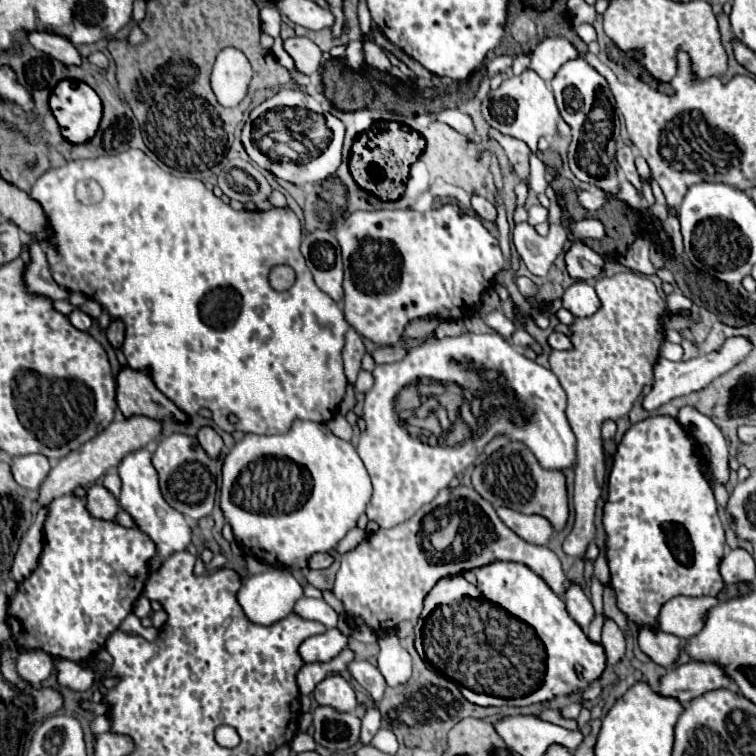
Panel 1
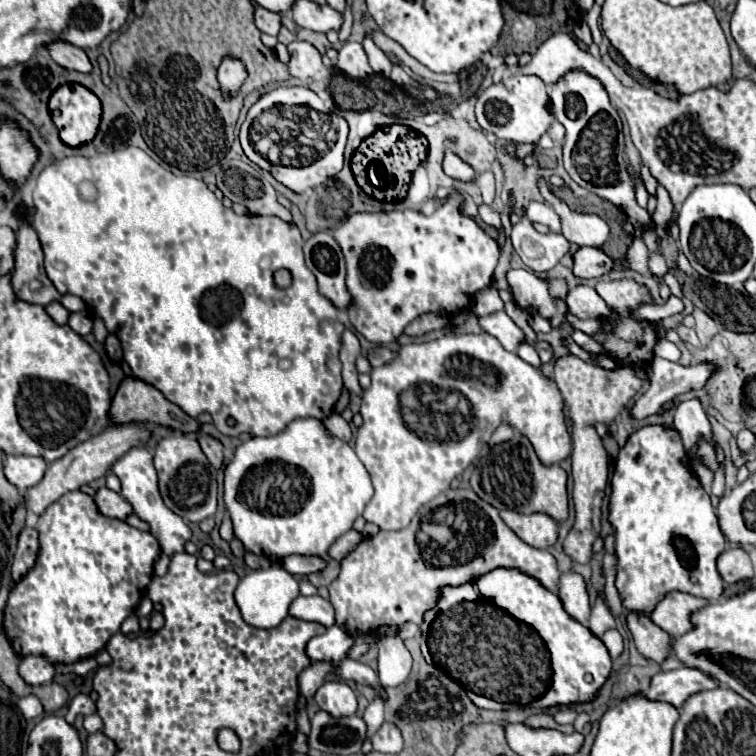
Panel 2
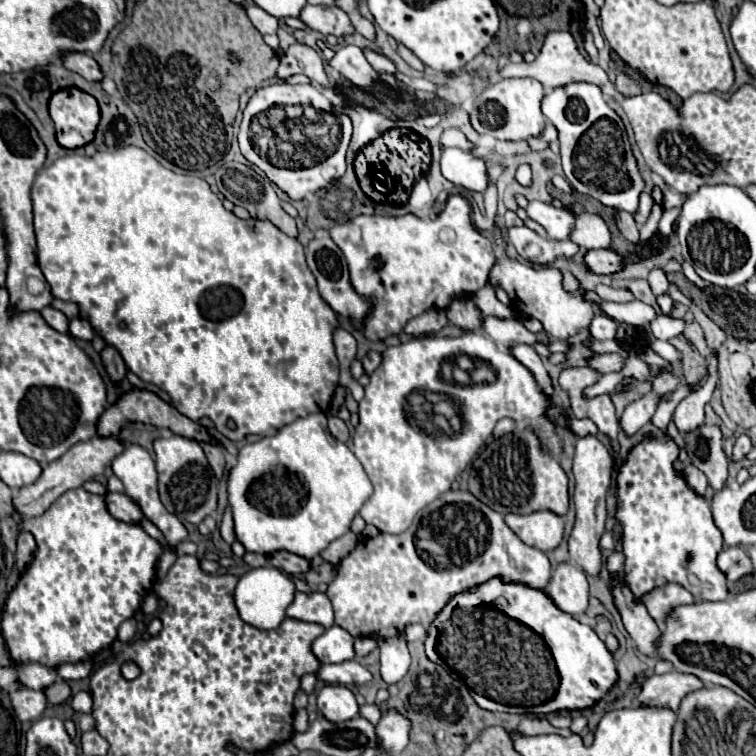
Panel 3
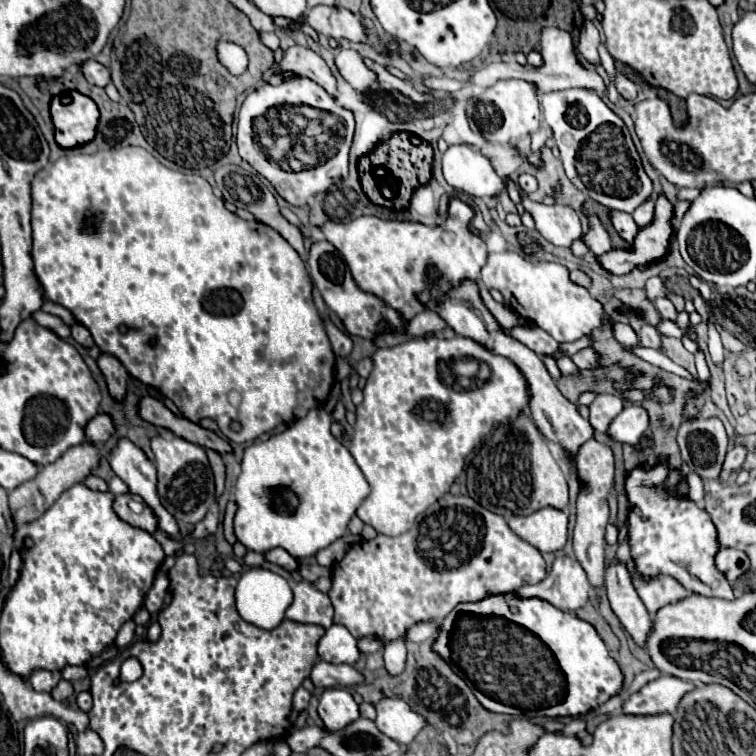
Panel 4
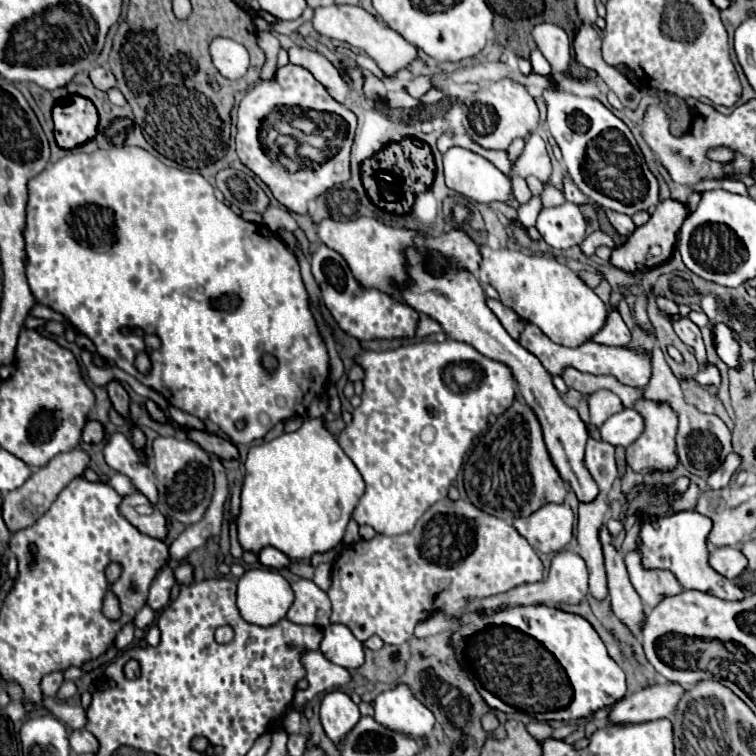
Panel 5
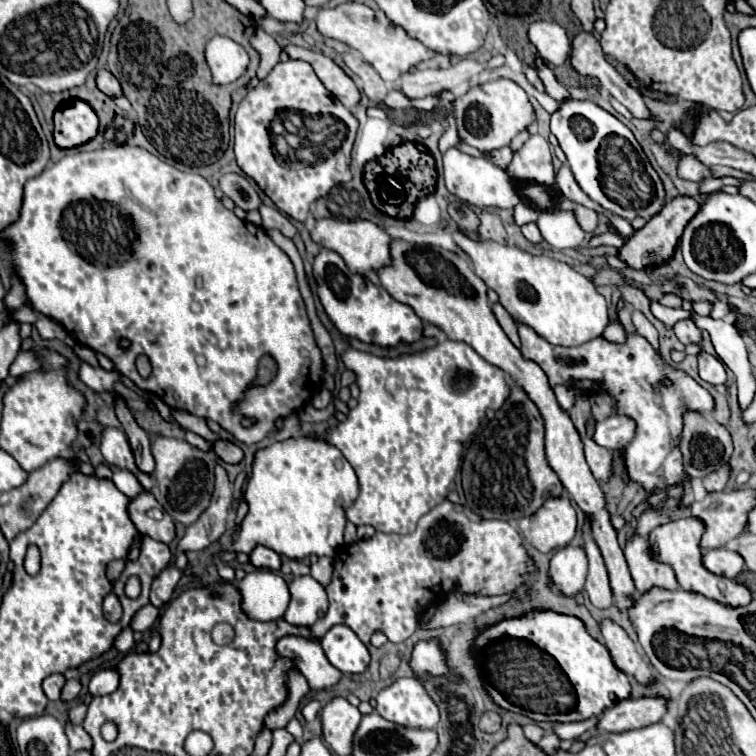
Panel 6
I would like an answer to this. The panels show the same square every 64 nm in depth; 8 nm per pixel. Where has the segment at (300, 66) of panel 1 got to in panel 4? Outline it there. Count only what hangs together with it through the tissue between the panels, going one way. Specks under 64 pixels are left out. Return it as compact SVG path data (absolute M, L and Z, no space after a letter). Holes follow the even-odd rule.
M298 44L288 48L282 54L282 60L276 66L276 74L284 72L284 70L292 70L292 72L300 72L302 76L308 76L310 80L318 82L330 96L338 94L336 78L334 78L332 70L322 60L322 56L316 54L310 48L304 48L304 46L298 46Z

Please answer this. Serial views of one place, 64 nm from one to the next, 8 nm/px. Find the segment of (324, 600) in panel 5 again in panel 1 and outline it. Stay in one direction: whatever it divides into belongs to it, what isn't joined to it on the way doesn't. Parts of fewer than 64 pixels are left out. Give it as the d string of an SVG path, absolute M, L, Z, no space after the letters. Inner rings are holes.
M302 596L294 604L294 614L302 616L306 620L322 622L326 628L334 628L336 622L338 622L338 614L322 598L306 598L306 596Z

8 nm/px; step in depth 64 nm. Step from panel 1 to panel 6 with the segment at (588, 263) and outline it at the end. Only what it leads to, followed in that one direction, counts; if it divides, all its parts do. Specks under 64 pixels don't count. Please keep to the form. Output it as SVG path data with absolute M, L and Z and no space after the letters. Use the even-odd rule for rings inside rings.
M678 196L670 200L664 206L664 212L660 212L660 216L654 216L652 220L648 220L648 224L642 230L636 230L630 236L630 240L620 248L620 258L634 270L644 270L664 264L674 254L674 246L677 246L686 224L696 216L698 210L700 210L700 202L690 196Z

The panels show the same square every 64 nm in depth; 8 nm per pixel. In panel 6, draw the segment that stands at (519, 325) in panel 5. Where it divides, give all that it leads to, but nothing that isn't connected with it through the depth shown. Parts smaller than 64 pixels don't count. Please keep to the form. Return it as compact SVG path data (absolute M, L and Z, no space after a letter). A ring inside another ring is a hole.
M496 304L496 306L494 306L494 314L496 314L496 318L498 318L498 322L506 333L506 336L508 336L517 348L520 348L521 342L518 335L518 324L514 322L513 318L508 316L508 312L504 312L504 308L502 308L500 304Z

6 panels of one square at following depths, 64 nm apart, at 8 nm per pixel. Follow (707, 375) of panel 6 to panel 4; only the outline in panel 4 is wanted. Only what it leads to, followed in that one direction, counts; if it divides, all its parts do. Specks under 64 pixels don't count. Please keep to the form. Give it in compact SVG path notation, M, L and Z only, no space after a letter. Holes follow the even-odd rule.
M624 346L627 350L630 350L633 354L642 358L643 360L649 362L650 364L659 367L663 370L672 372L678 376L686 379L693 379L693 377L681 366L675 364L662 352L657 351L652 348L646 348L643 346L636 346L636 348L631 349L633 346Z

